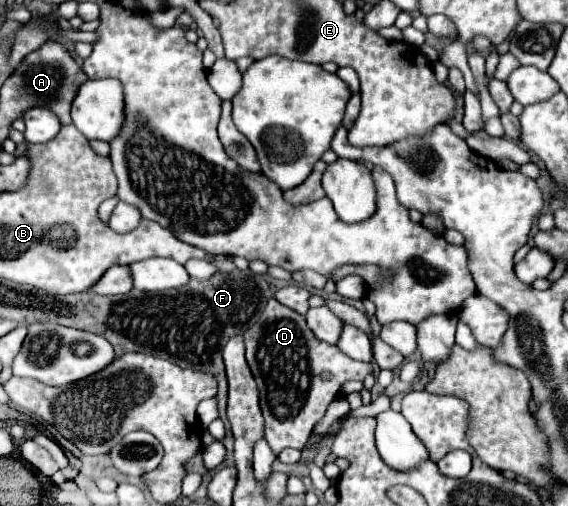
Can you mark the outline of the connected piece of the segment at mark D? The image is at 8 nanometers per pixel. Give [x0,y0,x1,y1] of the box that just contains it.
[244,299,372,455]

